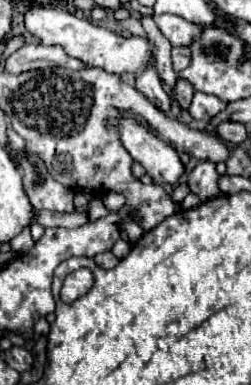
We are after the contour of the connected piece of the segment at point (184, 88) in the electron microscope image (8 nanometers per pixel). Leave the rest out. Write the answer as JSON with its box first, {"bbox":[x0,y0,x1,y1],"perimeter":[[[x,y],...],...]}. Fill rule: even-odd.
{"bbox":[176,79,194,111],"perimeter":[[[178,79],[176,81],[176,99],[184,111],[190,107],[192,95],[194,95],[194,87],[186,79]]]}

